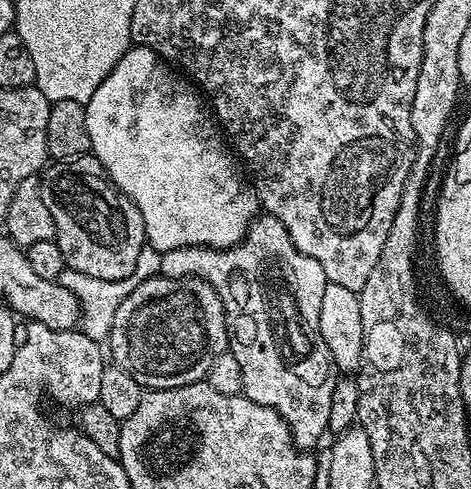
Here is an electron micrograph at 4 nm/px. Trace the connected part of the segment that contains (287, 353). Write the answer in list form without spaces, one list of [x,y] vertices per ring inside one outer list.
[[[263,213],[247,230],[247,237],[234,247],[182,247],[161,254],[159,275],[165,279],[200,279],[221,297],[227,318],[227,342],[241,365],[243,394],[257,405],[271,407],[289,426],[296,447],[315,449],[322,435],[328,434],[329,404],[337,368],[331,362],[329,345],[321,337],[321,297],[327,278],[313,257],[305,257],[292,245],[289,233],[277,217]]]

